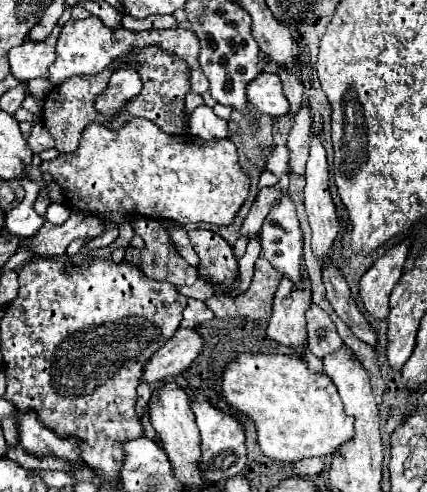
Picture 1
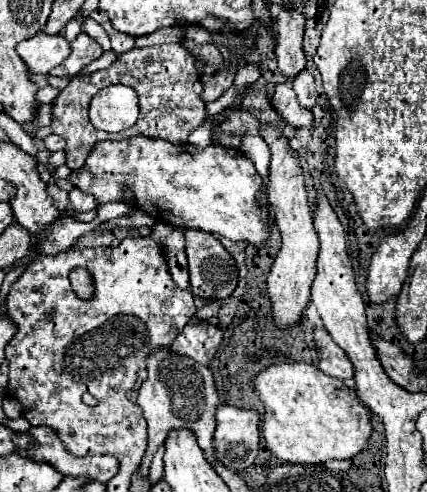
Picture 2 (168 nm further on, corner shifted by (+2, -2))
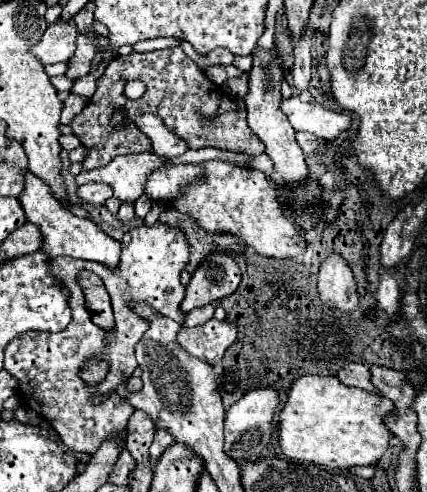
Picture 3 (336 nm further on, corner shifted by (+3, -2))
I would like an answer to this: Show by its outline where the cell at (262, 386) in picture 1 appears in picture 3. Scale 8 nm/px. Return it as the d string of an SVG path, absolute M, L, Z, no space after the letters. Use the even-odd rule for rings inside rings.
M302 375L294 379L280 411L280 449L288 459L326 465L330 469L346 471L356 465L374 465L388 449L390 431L384 425L384 417L392 409L390 399L348 387L336 377Z

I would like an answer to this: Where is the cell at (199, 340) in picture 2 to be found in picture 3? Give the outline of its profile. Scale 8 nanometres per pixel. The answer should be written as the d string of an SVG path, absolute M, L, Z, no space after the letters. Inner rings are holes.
M210 319L198 327L182 327L178 333L178 343L190 355L198 357L208 365L218 365L226 349L236 339L236 327L228 321Z

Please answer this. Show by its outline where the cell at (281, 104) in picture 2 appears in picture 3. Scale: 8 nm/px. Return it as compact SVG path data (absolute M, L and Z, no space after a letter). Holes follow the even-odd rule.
M298 95L282 99L280 109L296 131L308 131L318 139L334 139L350 127L350 115L330 111L318 103L308 103Z

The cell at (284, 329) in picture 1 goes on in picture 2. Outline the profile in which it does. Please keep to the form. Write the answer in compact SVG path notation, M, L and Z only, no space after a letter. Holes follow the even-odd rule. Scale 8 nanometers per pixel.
M261 123L259 135L269 145L269 151L271 151L267 201L273 209L275 223L283 237L283 245L267 275L267 287L269 287L269 299L273 303L273 319L279 327L287 327L301 319L303 309L309 303L309 289L317 271L315 263L319 253L319 239L313 227L313 211L309 207L303 169L299 165L299 157L289 147L289 137L277 125L271 125L271 123Z

